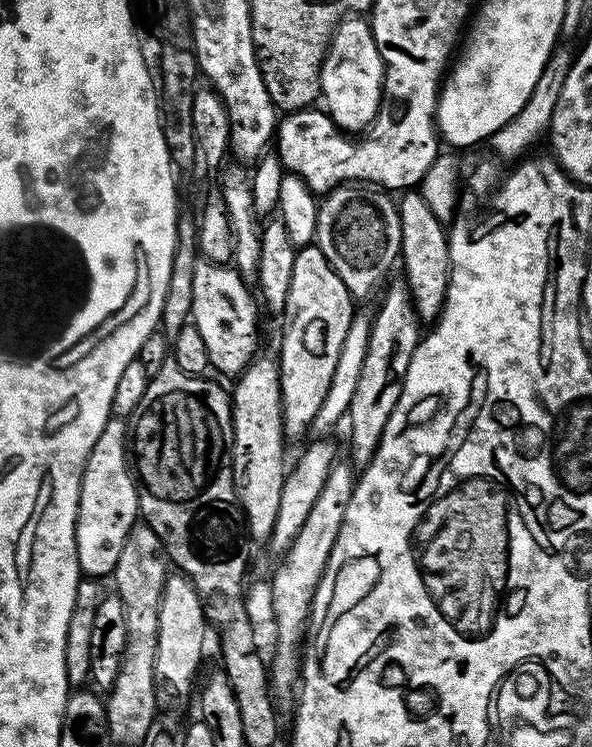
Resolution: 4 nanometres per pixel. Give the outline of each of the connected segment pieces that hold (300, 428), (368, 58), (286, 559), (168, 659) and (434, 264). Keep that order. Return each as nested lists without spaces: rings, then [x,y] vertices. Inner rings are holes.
[[[315,244],[301,247],[294,258],[290,290],[282,313],[283,319],[288,321],[280,336],[280,356],[278,355],[284,435],[289,441],[300,440],[304,435],[309,435],[318,410],[322,410],[322,401],[326,399],[326,390],[330,390],[334,366],[338,366],[338,354],[342,354],[342,341],[346,338],[346,330],[350,330],[353,315],[352,295],[346,290],[346,286],[342,286],[342,278],[334,274],[330,262],[326,262],[326,254],[322,254],[322,250]]]
[[[363,15],[341,19],[320,67],[320,95],[323,111],[345,134],[360,134],[371,128],[384,96],[384,63],[374,42],[372,25]]]
[[[337,459],[330,474],[326,474],[326,486],[322,486],[310,514],[306,514],[306,522],[302,522],[302,530],[298,530],[292,545],[279,557],[280,565],[277,566],[276,573],[270,576],[279,644],[278,653],[270,663],[270,680],[275,693],[277,690],[282,696],[290,696],[295,689],[299,677],[300,643],[309,619],[308,611],[314,608],[316,587],[330,558],[330,550],[334,550],[338,530],[342,530],[344,515],[350,507],[350,498],[356,489],[357,479],[357,469],[347,459]]]
[[[175,575],[167,577],[162,590],[158,610],[158,658],[154,658],[154,682],[160,680],[156,694],[168,704],[187,698],[196,680],[196,671],[204,660],[204,639],[210,630],[210,624],[204,617],[204,600],[187,576]]]
[[[418,190],[405,191],[398,200],[399,224],[402,226],[402,242],[400,243],[400,253],[402,255],[402,265],[404,264],[403,279],[408,281],[408,292],[412,296],[412,305],[416,307],[416,312],[420,315],[421,321],[435,322],[440,318],[440,311],[444,308],[444,299],[448,293],[448,271],[452,268],[448,248],[447,231],[443,221],[429,208],[423,193]]]

